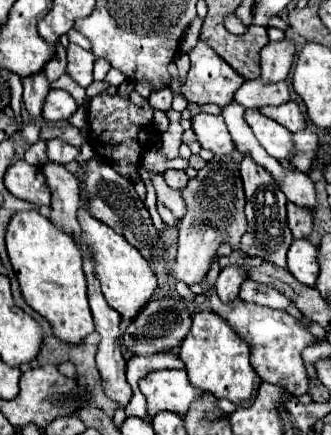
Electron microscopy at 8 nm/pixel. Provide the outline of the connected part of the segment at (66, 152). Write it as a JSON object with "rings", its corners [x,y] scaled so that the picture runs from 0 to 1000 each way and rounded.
{"rings":[[[163,317],[163,322],[145,322],[139,326],[139,349],[145,349],[145,368],[151,372],[175,372],[175,377],[199,377],[199,372],[218,372],[242,345],[211,336],[205,326],[181,322],[181,317]]]}

